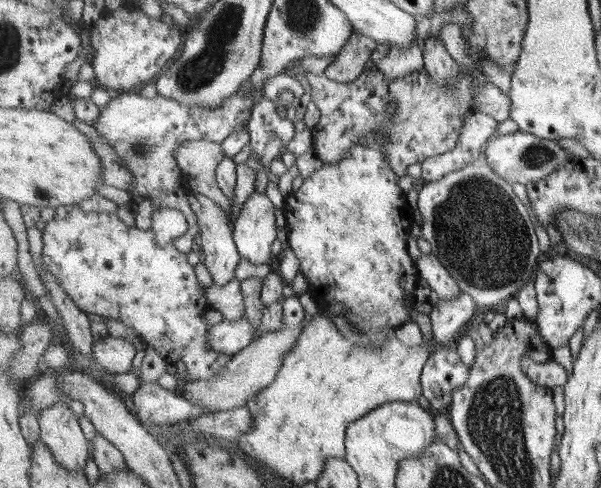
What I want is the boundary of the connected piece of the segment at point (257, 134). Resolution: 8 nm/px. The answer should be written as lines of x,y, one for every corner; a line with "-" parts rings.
259,97
253,107
253,115
249,121
252,151
261,155
261,165
257,171
256,190
266,191
268,175
262,166
270,167
270,161
285,152
287,145
296,134
294,121
285,118
282,109
270,98

